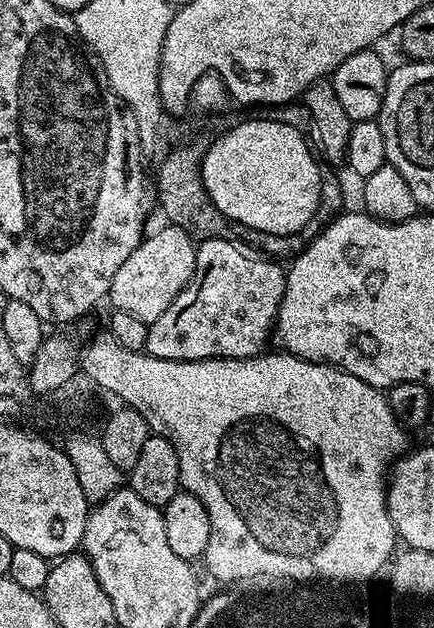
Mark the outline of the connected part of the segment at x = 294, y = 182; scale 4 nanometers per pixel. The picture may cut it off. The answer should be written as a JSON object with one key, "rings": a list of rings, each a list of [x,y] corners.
{"rings":[[[241,119],[229,132],[217,135],[209,146],[200,163],[200,178],[206,194],[225,220],[270,235],[290,236],[303,233],[309,227],[319,206],[322,178],[315,159],[305,133],[303,136],[294,125],[283,124],[280,120]]]}

